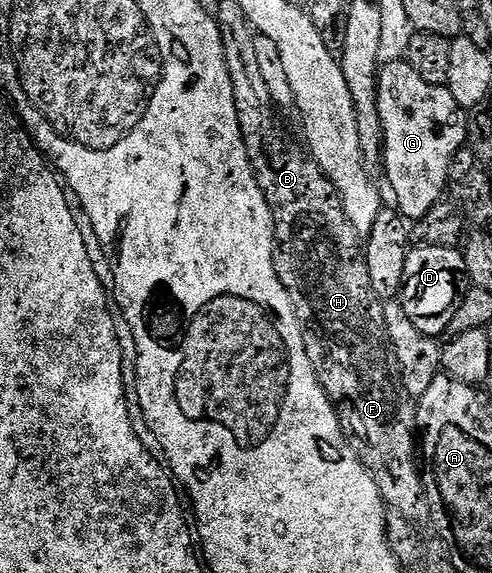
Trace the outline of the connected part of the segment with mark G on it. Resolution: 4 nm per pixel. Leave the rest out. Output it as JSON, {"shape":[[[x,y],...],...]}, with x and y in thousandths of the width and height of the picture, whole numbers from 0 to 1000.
{"shape":[[[789,106],[770,119],[766,187],[778,229],[776,297],[789,304],[813,375],[848,386],[904,346],[919,277],[953,248],[953,195],[923,176],[909,150],[858,141],[825,106]]]}

